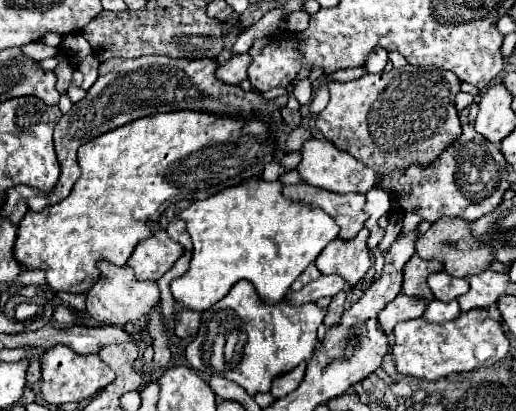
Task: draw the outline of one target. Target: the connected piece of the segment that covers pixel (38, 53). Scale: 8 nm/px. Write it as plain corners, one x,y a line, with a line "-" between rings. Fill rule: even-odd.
36,41
30,43
30,45
22,45
20,49
22,49
22,53
24,53
26,57
30,57
30,59
34,59
34,61
42,61
42,59
54,57
54,53
58,51
58,49
54,49
54,47
48,47
48,45
36,43

